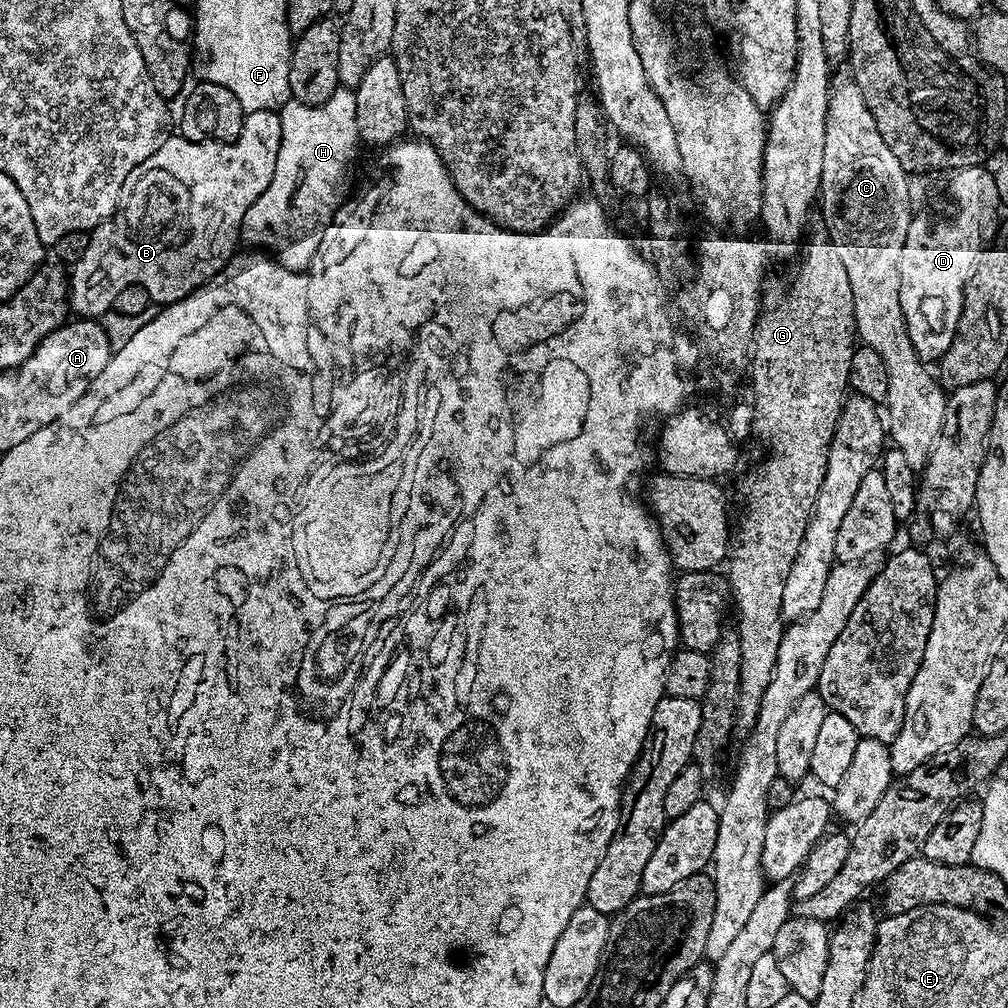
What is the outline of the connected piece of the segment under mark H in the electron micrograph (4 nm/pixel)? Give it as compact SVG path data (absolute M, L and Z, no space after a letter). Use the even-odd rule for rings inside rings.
M356 98L340 99L288 99L278 108L282 138L274 178L267 190L256 199L254 206L246 210L246 218L240 227L240 234L245 241L248 239L250 243L257 244L260 247L257 249L271 253L284 268L304 270L311 265L320 245L320 237L333 219L334 209L341 203L340 183L344 180L344 171L347 170L348 163L356 152L356 144L358 145L360 131L356 125L356 111L361 101Z

